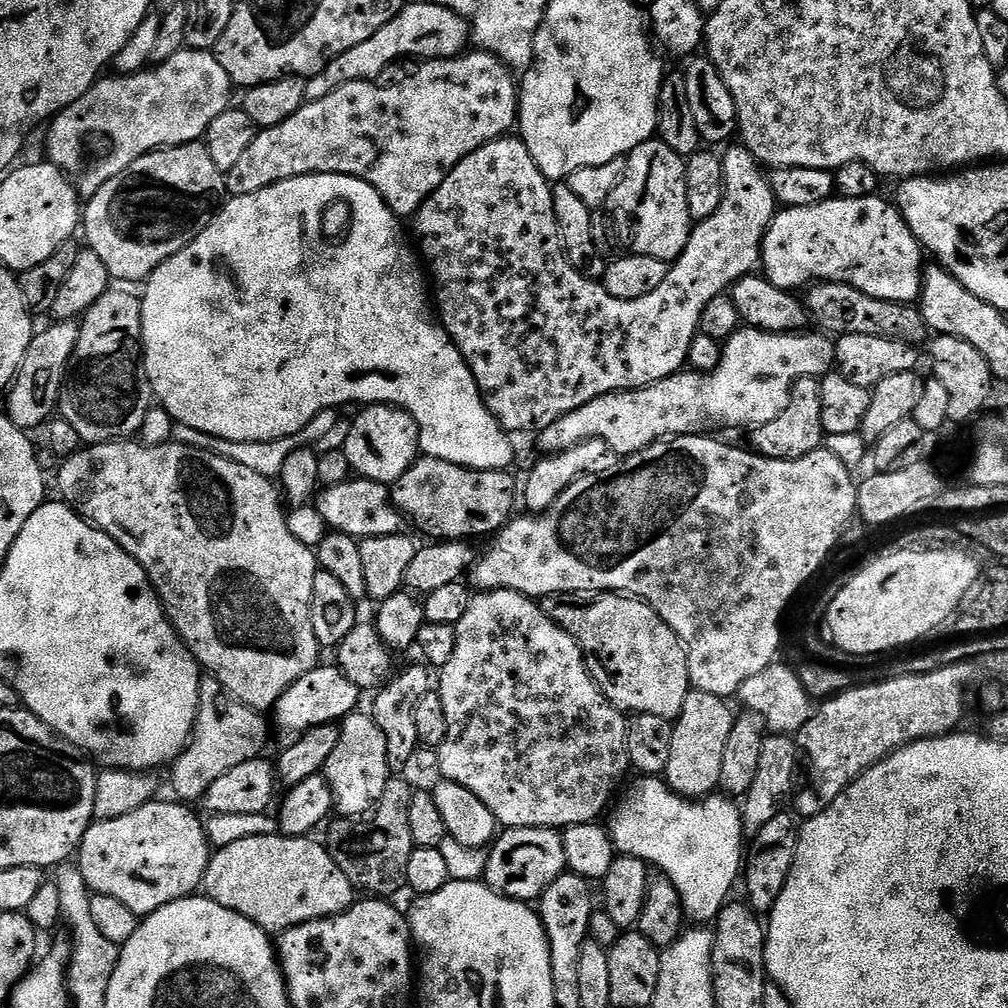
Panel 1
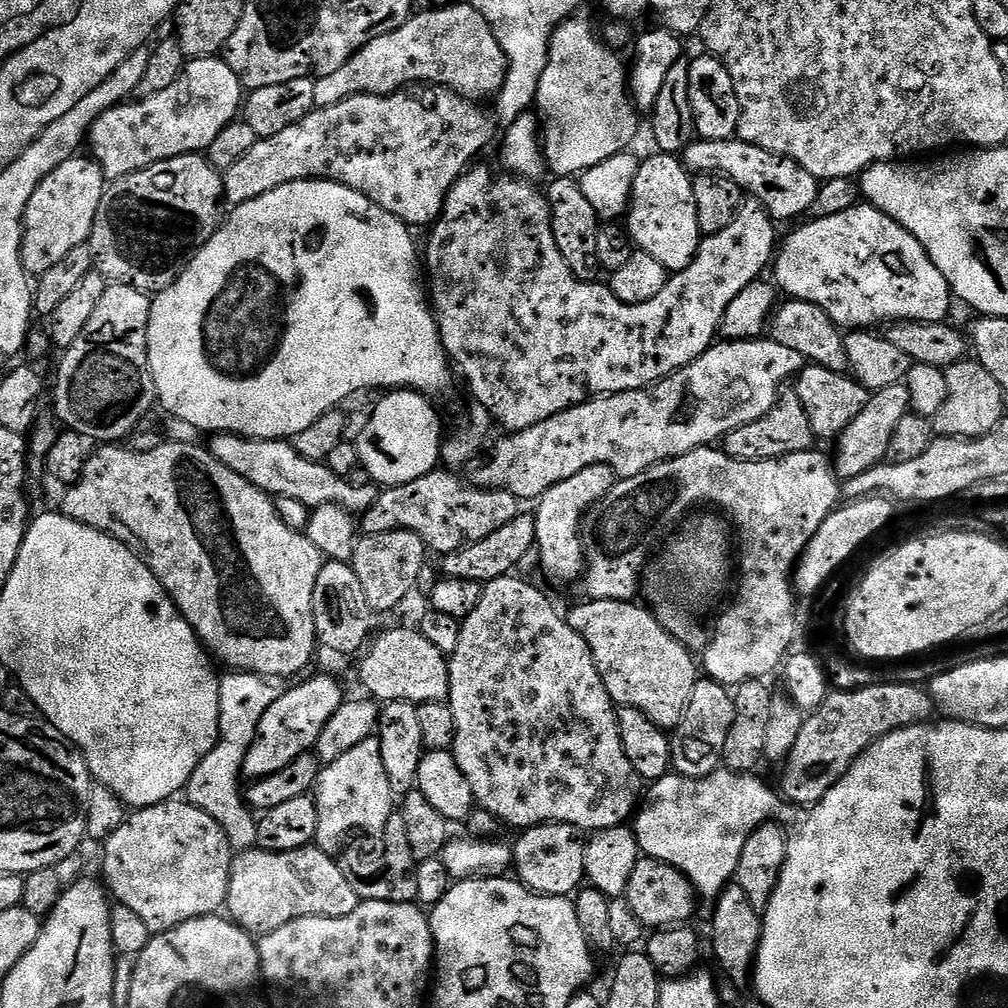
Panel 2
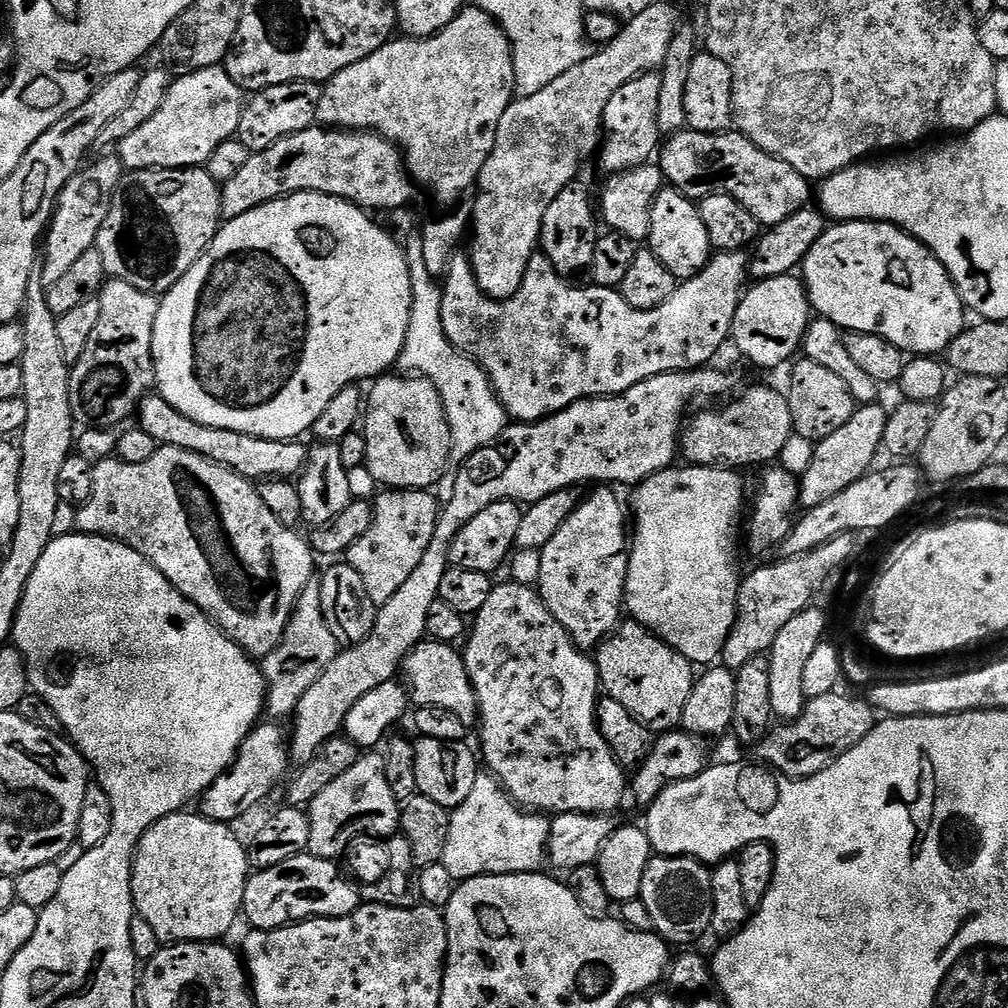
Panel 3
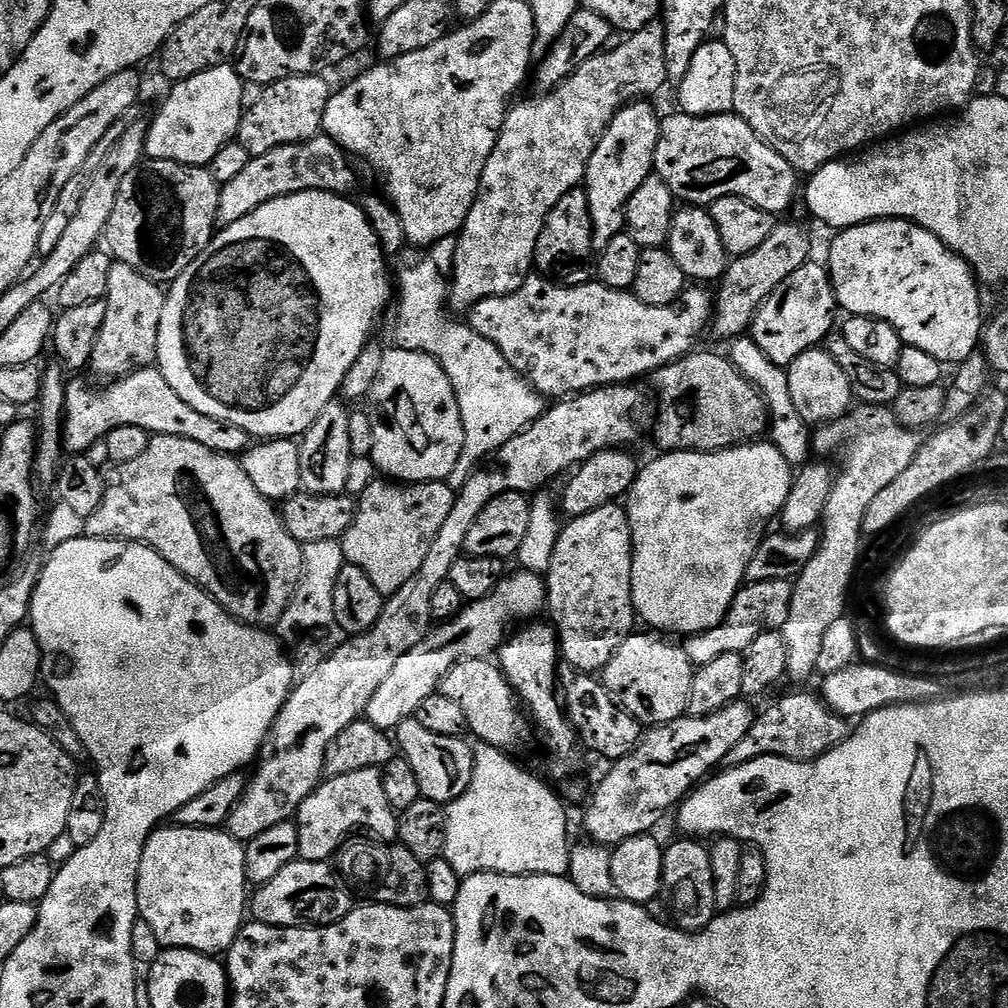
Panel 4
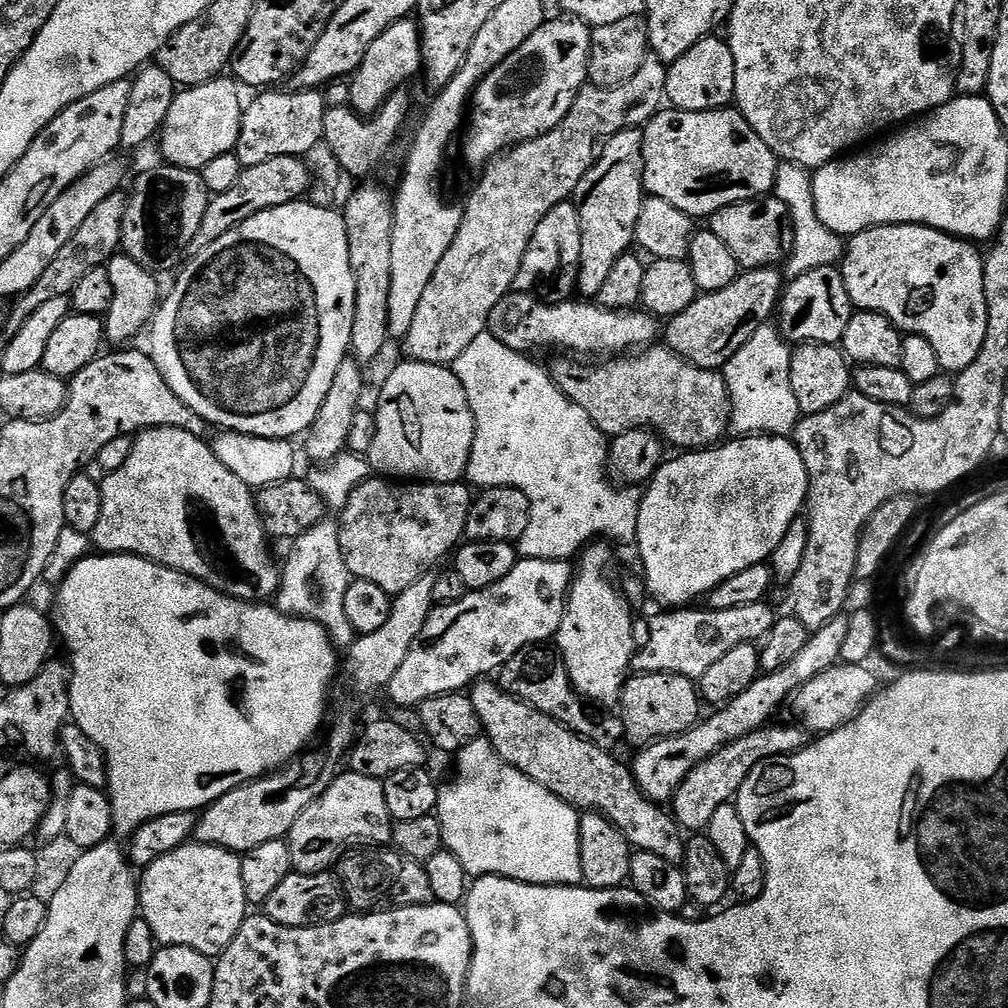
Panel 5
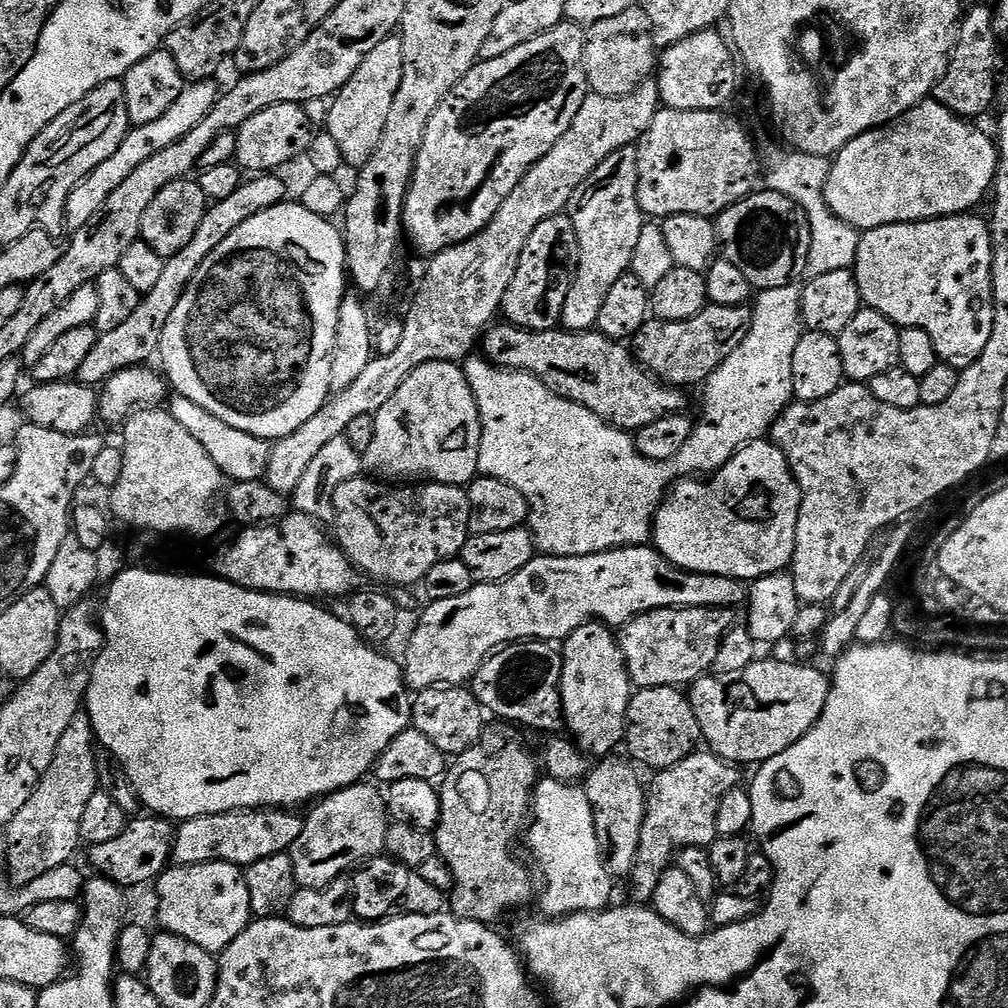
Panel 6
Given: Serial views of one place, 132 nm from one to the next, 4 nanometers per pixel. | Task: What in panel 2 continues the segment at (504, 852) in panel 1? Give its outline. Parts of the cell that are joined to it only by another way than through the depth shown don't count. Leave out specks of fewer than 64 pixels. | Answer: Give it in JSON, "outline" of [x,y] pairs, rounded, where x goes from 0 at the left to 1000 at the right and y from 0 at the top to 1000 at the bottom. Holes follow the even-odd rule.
{"outline":[[[533,817],[531,821],[519,822],[513,829],[516,830],[508,841],[510,865],[527,885],[535,889],[563,891],[580,876],[580,834],[575,833],[576,826],[568,817]]]}

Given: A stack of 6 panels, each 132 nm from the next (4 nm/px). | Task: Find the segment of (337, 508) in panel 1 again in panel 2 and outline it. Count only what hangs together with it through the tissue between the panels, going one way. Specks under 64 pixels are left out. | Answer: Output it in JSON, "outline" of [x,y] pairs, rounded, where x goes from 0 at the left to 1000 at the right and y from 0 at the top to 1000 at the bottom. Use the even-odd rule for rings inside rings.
{"outline":[[[215,429],[205,438],[204,443],[210,453],[220,458],[232,470],[244,474],[256,486],[271,494],[293,494],[311,506],[324,500],[334,500],[350,510],[360,510],[373,496],[375,487],[372,479],[352,485],[348,475],[331,470],[324,459],[305,456],[296,450],[293,439],[281,437],[251,437],[249,433],[234,433],[231,429]]]}

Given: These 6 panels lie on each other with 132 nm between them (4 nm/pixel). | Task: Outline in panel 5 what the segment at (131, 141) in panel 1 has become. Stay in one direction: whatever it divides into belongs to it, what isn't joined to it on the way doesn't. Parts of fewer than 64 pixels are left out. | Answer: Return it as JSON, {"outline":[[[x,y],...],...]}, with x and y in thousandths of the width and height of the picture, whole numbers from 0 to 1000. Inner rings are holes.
{"outline":[[[215,77],[191,87],[176,90],[173,101],[169,105],[169,113],[165,113],[165,121],[157,135],[159,151],[167,158],[164,160],[172,167],[197,169],[204,165],[204,161],[216,157],[216,153],[231,150],[236,141],[243,109],[240,99],[238,103],[238,91],[240,92],[239,84],[230,77]]]}

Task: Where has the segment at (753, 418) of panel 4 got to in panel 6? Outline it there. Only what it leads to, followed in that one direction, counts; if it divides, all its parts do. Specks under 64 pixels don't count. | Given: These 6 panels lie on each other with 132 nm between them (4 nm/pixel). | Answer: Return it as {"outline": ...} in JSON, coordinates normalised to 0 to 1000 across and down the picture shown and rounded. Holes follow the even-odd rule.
{"outline":[[[492,319],[481,328],[478,345],[479,341],[479,352],[495,361],[497,365],[505,365],[511,369],[527,369],[548,389],[581,403],[586,409],[593,411],[593,415],[597,415],[600,421],[608,421],[624,431],[630,430],[637,423],[645,423],[645,419],[653,419],[653,415],[679,409],[681,405],[680,390],[676,386],[656,379],[635,362],[628,346],[622,340],[598,333],[594,327],[564,329],[547,325],[541,329],[527,329],[521,325],[511,325],[503,319]]]}

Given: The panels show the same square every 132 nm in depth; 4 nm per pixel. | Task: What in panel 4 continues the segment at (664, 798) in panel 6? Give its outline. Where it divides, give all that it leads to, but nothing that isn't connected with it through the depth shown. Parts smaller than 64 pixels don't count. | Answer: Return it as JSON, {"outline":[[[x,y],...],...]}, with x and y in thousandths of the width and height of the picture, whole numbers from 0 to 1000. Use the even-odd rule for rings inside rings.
{"outline":[[[790,687],[787,690],[778,690],[771,698],[763,700],[759,706],[755,705],[750,712],[750,719],[724,744],[721,752],[723,759],[739,758],[753,750],[775,750],[781,754],[810,754],[813,750],[818,750],[825,742],[831,741],[840,730],[843,729],[843,718],[838,711],[832,710],[826,702],[821,701],[813,689],[806,687]]]}

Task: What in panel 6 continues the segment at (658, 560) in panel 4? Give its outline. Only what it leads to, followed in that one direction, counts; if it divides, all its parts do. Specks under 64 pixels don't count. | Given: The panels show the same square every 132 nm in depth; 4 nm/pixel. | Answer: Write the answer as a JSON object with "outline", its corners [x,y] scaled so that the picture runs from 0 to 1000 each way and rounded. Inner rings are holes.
{"outline":[[[765,436],[741,440],[720,462],[701,474],[676,474],[667,481],[647,518],[646,539],[669,562],[692,569],[716,569],[745,577],[779,566],[790,545],[790,527],[796,490],[782,461],[780,450]]]}

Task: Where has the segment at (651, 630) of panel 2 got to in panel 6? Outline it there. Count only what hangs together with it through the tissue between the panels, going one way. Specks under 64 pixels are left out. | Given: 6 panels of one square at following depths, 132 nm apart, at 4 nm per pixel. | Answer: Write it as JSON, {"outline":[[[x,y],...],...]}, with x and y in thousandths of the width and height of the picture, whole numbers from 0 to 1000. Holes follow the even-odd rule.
{"outline":[[[649,681],[628,686],[619,732],[624,746],[622,749],[632,759],[640,758],[646,764],[664,762],[677,756],[677,752],[691,745],[696,734],[692,712],[688,712],[688,704],[682,689],[674,682],[665,681]]]}

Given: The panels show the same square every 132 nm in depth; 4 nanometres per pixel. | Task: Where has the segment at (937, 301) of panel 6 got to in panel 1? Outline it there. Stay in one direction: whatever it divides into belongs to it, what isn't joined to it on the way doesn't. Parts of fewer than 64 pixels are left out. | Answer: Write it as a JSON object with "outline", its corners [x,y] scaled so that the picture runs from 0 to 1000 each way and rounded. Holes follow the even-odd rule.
{"outline":[[[870,192],[846,198],[826,196],[812,204],[775,205],[758,234],[757,273],[768,284],[783,288],[797,287],[807,280],[835,281],[855,288],[855,292],[883,300],[905,302],[912,299],[917,288],[917,266],[913,262],[915,243],[898,220],[893,207],[888,201],[881,199],[880,202],[875,195]]]}

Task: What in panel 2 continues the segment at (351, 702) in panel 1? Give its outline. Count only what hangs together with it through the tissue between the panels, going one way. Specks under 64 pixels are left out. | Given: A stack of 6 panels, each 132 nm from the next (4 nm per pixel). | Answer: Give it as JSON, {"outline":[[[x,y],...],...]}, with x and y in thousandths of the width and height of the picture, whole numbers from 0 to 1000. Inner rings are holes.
{"outline":[[[310,671],[307,675],[299,674],[297,677],[299,679],[294,679],[287,682],[280,688],[280,692],[276,692],[276,696],[272,696],[272,700],[268,700],[268,704],[264,704],[264,708],[260,708],[260,716],[256,716],[256,724],[254,725],[254,731],[252,732],[252,736],[248,740],[248,744],[245,748],[240,752],[240,766],[243,771],[247,775],[259,774],[260,772],[264,772],[268,768],[276,768],[276,764],[281,764],[282,761],[288,760],[288,756],[292,756],[292,752],[296,752],[297,750],[305,750],[307,747],[313,743],[313,737],[315,736],[315,732],[319,728],[319,724],[323,720],[323,716],[327,716],[327,712],[333,707],[338,700],[341,699],[343,693],[343,688],[341,688],[341,683],[336,679],[335,676],[332,675],[329,671]]]}

